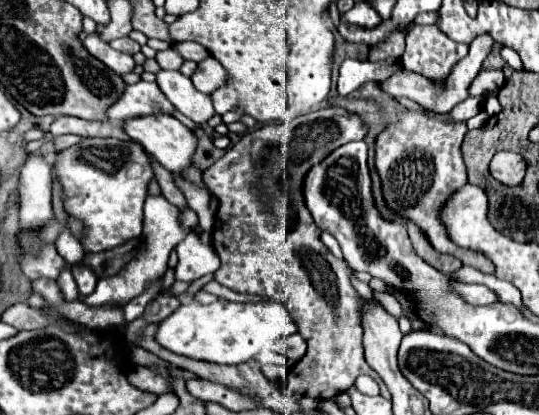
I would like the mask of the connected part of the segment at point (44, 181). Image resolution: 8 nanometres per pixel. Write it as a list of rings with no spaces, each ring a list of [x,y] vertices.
[[[31,156],[19,176],[19,228],[43,226],[51,216],[51,164],[43,156]]]

